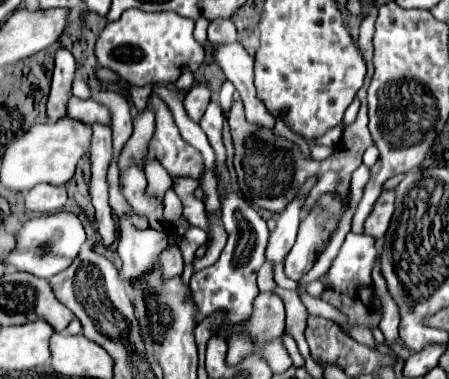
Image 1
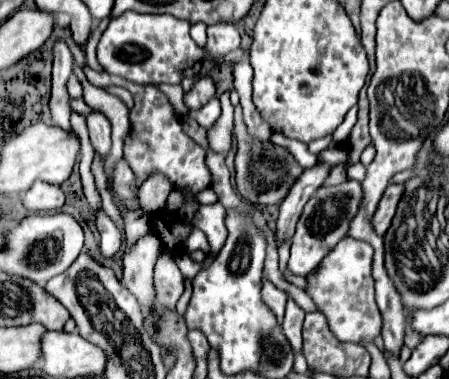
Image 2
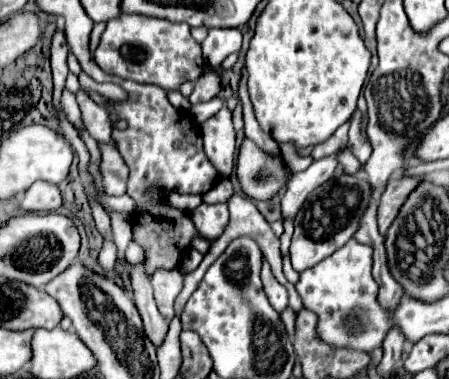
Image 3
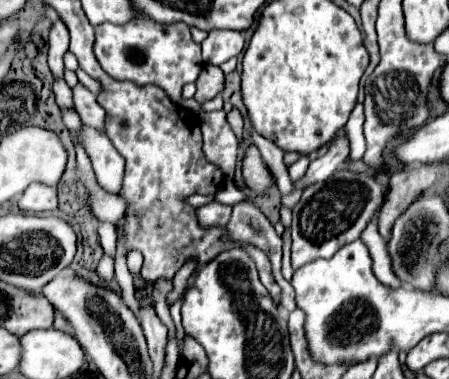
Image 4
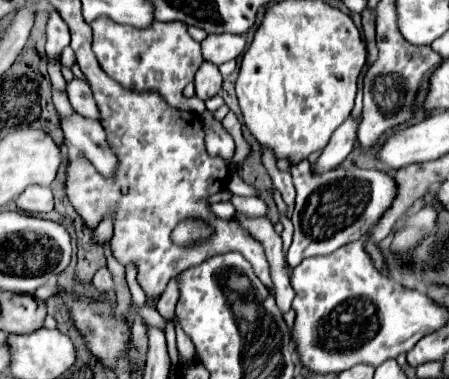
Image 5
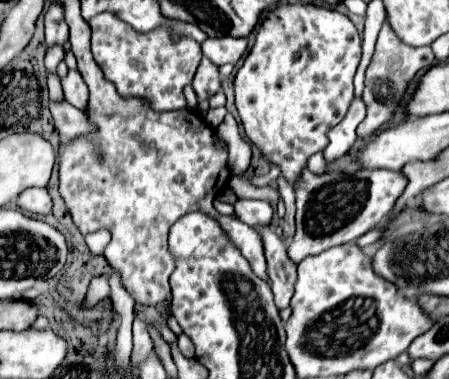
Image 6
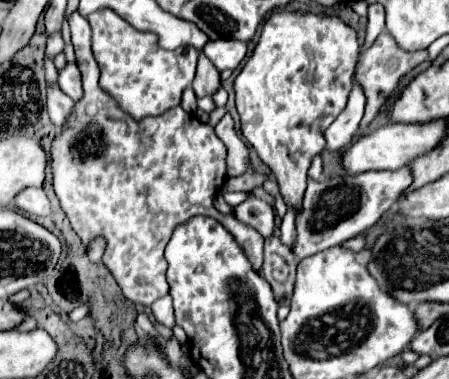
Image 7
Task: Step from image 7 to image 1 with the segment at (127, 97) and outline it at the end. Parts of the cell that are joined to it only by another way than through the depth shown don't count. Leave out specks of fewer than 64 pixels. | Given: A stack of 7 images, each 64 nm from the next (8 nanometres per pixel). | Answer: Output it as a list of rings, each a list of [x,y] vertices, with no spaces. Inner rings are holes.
[[[136,8],[126,10],[116,22],[104,26],[94,54],[100,66],[110,68],[134,86],[174,82],[186,70],[196,72],[206,56],[204,48],[194,40],[194,20],[176,12],[144,12]]]

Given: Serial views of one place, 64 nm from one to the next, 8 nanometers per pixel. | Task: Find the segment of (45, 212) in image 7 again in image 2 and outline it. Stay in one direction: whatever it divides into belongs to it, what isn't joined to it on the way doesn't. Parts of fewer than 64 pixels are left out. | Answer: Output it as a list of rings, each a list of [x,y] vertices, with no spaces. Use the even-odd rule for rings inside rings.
[[[36,182],[22,198],[28,212],[54,212],[60,210],[66,202],[66,196],[60,186]]]

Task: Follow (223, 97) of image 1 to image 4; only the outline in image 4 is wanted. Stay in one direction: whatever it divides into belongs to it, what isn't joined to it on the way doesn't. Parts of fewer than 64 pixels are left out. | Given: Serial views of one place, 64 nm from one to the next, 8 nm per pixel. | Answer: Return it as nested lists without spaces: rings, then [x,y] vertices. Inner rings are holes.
[[[218,110],[204,116],[202,134],[206,158],[216,164],[226,178],[232,178],[238,156],[238,138],[226,120],[226,112]]]

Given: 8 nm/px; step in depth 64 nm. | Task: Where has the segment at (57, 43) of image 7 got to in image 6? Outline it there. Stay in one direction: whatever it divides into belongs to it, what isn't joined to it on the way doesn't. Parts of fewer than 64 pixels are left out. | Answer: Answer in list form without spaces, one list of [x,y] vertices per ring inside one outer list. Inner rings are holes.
[[[56,45],[48,47],[46,52],[46,70],[50,74],[56,74],[56,68],[58,64],[64,60],[65,52],[63,46]]]

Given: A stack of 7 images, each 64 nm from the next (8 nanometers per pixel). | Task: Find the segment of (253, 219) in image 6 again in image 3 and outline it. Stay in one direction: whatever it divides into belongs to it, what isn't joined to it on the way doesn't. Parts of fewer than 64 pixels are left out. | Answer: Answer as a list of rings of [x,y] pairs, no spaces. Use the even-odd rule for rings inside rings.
[[[220,180],[220,184],[214,186],[210,192],[206,192],[206,194],[202,196],[202,200],[208,202],[208,204],[214,204],[214,202],[226,202],[232,194],[234,194],[234,188],[232,188],[230,180]]]

